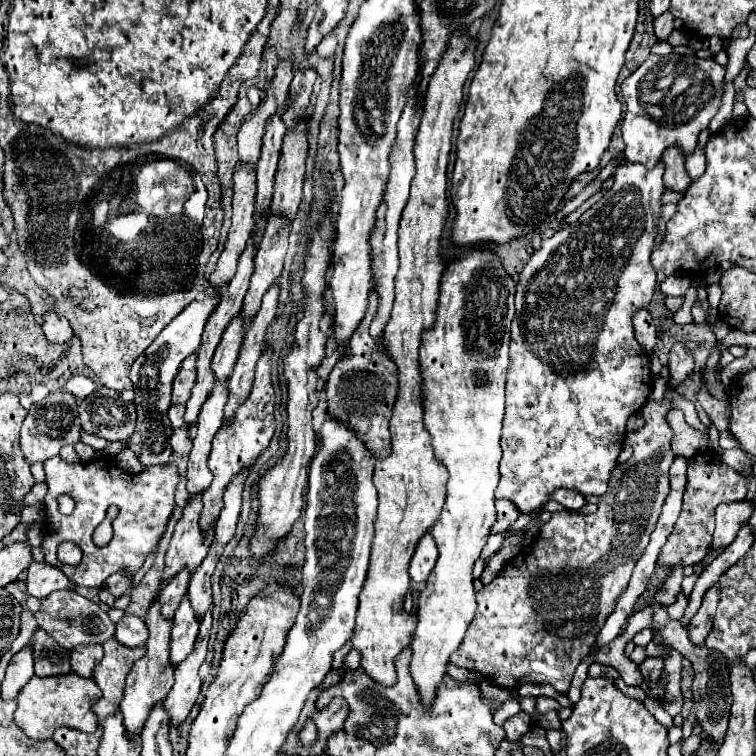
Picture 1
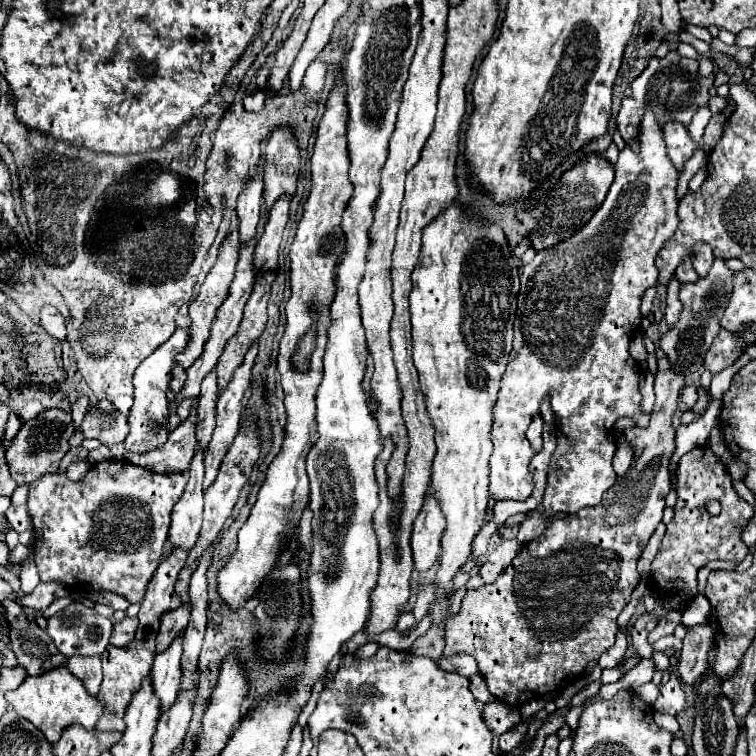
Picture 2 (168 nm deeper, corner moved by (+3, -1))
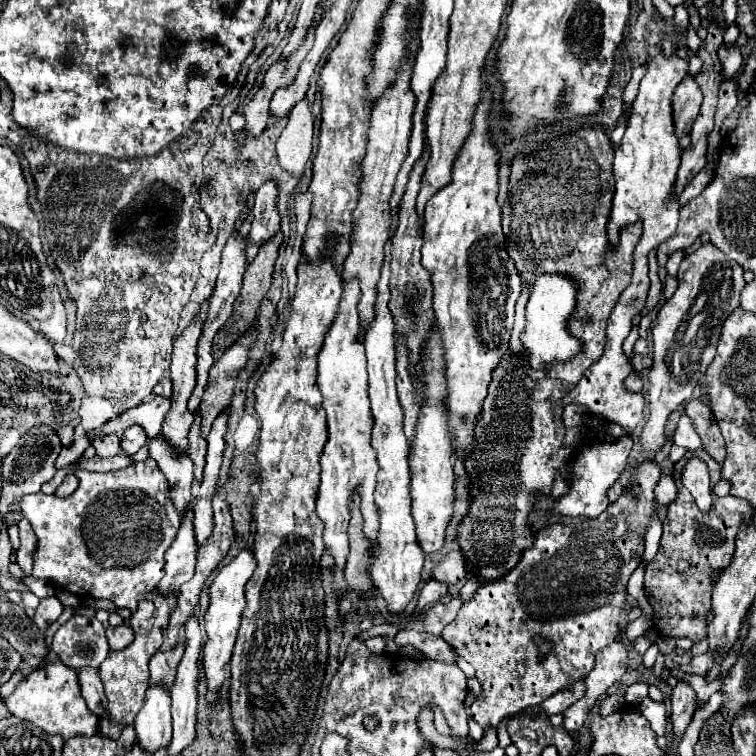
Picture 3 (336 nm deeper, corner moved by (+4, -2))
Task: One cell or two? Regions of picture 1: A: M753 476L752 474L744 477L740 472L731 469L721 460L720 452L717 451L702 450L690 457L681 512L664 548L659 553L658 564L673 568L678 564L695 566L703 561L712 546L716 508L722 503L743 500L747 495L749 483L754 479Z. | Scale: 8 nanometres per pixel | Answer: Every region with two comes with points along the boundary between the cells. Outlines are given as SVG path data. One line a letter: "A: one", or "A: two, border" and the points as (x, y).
A: one

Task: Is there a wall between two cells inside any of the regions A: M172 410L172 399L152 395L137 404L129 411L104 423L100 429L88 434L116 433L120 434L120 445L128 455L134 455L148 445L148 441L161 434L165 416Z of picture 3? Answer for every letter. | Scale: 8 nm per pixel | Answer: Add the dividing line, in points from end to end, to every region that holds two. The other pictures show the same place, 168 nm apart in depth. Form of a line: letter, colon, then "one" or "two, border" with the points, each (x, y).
A: two, border (120, 434), (131, 424), (136, 424), (150, 438)

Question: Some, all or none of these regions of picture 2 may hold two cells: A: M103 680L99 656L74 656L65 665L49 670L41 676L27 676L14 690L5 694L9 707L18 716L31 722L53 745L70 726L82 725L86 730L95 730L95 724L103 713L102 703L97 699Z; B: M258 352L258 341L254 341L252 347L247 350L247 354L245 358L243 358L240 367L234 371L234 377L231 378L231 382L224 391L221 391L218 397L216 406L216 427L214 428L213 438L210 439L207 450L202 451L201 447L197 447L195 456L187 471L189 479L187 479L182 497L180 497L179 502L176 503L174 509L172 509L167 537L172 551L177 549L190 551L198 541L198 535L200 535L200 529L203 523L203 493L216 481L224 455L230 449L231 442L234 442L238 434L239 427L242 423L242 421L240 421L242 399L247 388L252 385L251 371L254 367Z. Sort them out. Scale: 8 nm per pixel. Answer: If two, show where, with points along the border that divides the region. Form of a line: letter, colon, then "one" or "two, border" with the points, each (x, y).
A: two, border (65, 665), (83, 683), (83, 687), (96, 698)
B: two, border (205, 451), (202, 481), (202, 489), (204, 491)

